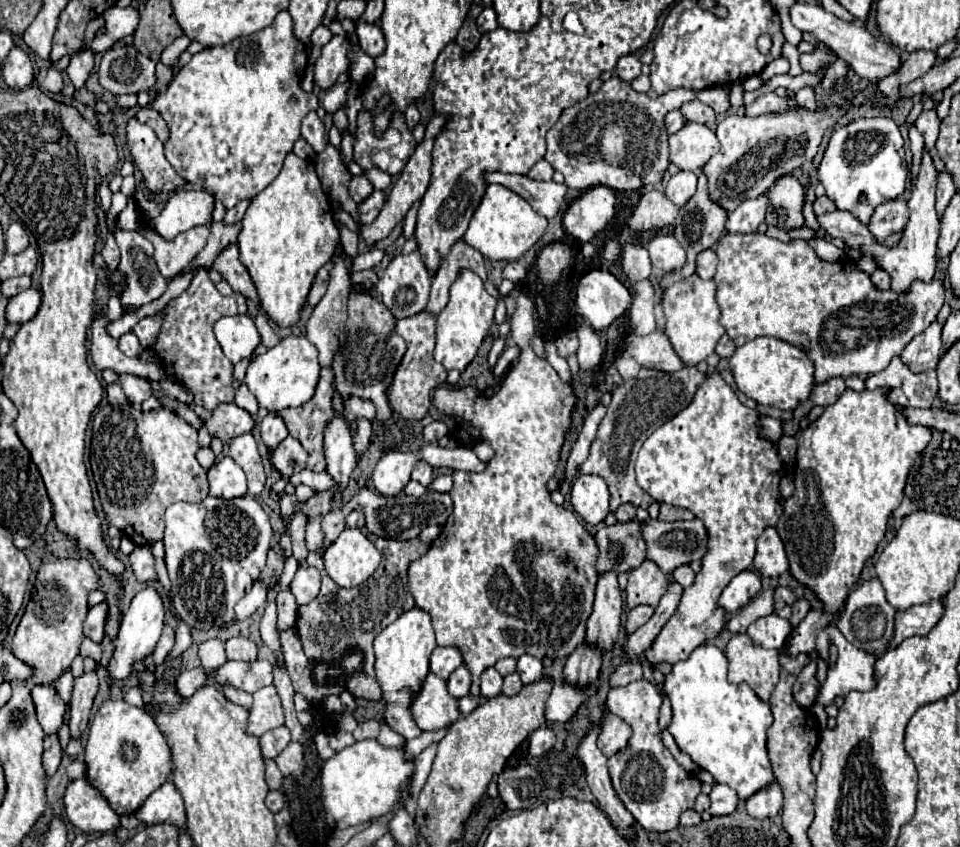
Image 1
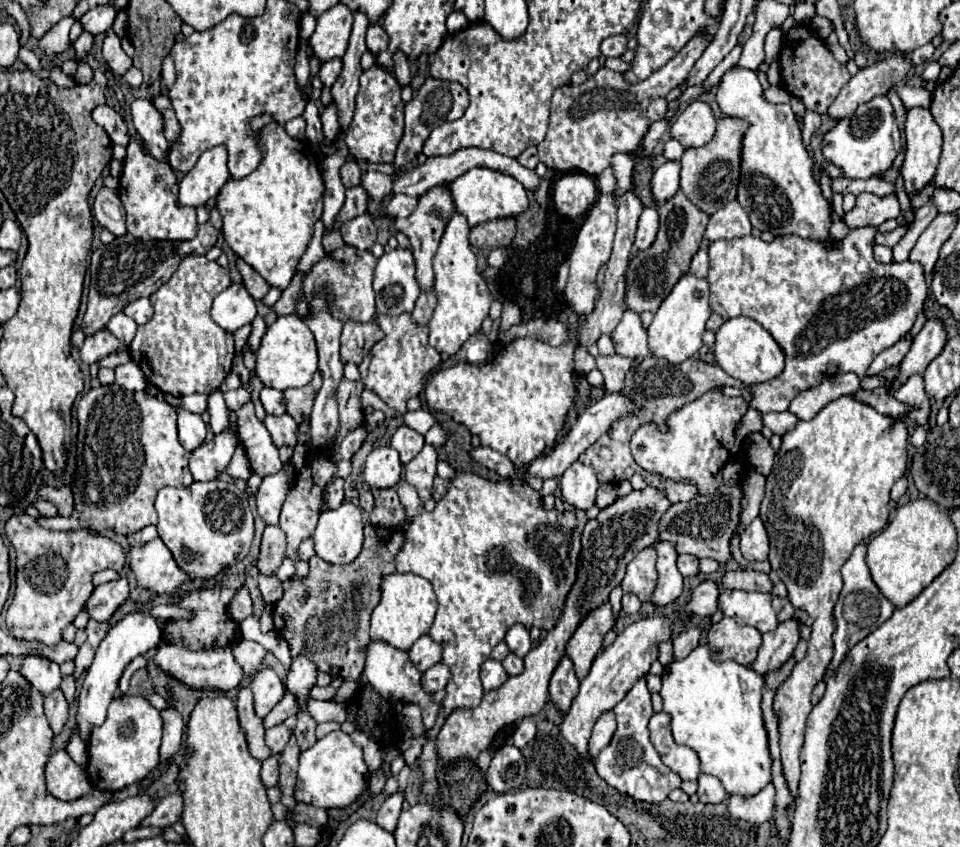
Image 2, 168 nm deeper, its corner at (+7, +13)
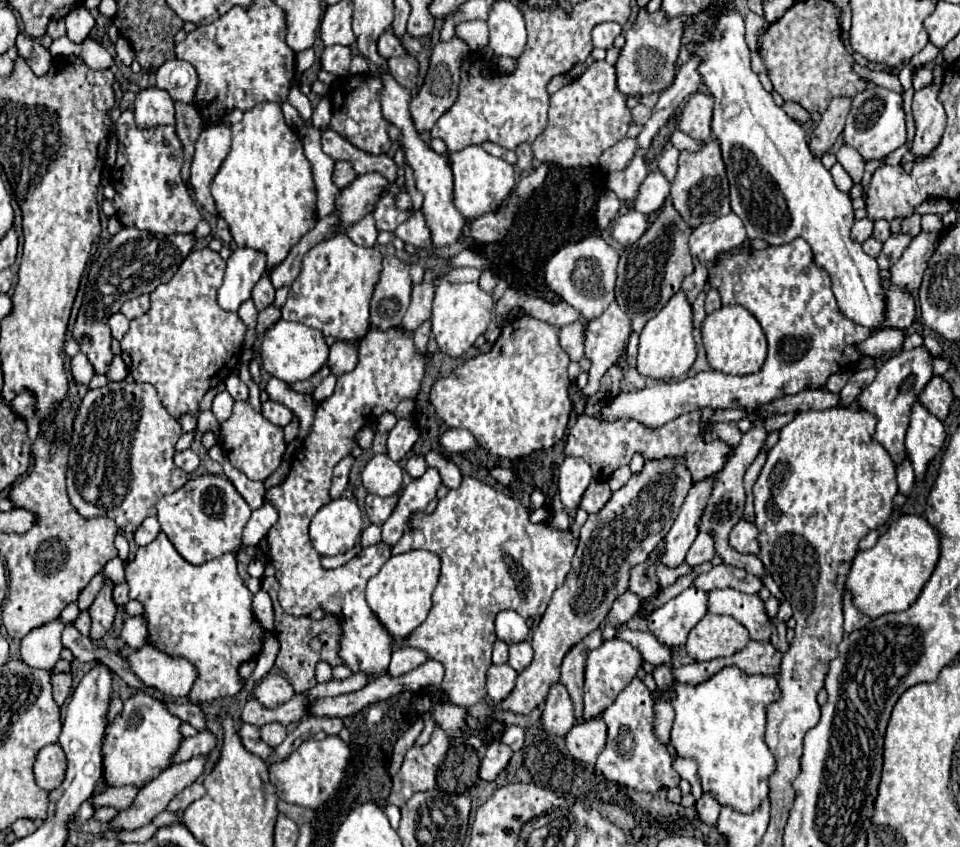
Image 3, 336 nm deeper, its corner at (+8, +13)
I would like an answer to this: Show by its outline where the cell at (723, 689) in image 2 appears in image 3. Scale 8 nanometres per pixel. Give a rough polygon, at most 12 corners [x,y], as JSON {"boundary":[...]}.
{"boundary":[[774,676],[676,684],[672,744],[704,792],[752,814],[776,760]]}

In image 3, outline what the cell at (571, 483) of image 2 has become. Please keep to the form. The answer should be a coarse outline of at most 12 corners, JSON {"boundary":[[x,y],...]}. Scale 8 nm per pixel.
{"boundary":[[564,458],[558,468],[560,500],[578,508],[592,470],[582,458]]}

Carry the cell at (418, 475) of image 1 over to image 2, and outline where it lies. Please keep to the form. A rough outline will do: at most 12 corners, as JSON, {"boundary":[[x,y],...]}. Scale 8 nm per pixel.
{"boundary":[[401,428],[393,434],[391,446],[403,464],[421,452],[425,444],[419,432]]}

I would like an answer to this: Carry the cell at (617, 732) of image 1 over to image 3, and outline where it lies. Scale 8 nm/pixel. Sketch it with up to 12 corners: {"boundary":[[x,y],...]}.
{"boundary":[[602,718],[572,726],[566,748],[574,760],[596,764],[606,744]]}

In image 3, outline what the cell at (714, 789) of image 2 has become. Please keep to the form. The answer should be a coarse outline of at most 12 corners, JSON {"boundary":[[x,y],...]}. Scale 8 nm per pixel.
{"boundary":[[704,794],[696,802],[700,820],[708,826],[718,822],[720,804]]}

